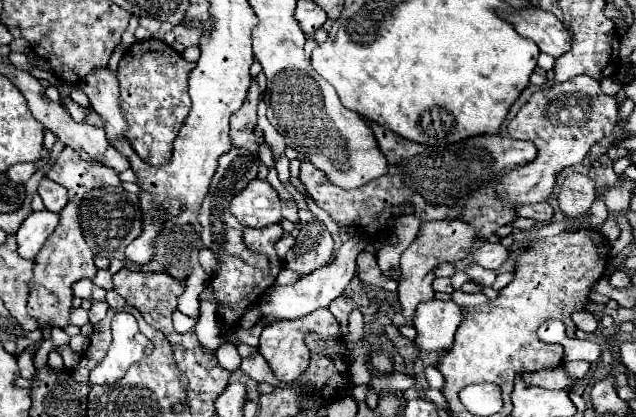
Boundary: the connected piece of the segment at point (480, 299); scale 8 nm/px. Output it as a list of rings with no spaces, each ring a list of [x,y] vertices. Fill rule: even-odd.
[[[455,290],[451,295],[451,299],[462,307],[479,306],[489,301],[483,293],[468,294],[462,290]]]

